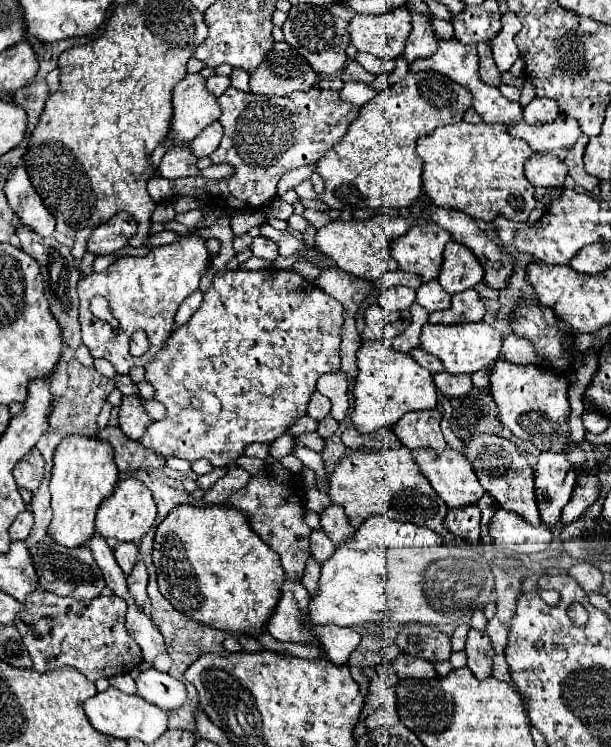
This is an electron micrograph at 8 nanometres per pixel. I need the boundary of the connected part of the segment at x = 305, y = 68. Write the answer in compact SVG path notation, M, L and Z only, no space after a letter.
M277 42L263 58L263 64L251 74L249 86L253 94L289 96L291 92L307 92L317 82L317 72L287 42Z

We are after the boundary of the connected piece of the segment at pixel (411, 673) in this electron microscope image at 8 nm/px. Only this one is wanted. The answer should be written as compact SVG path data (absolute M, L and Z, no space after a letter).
M401 654L399 658L395 658L393 672L397 674L399 680L407 680L407 678L431 680L431 678L437 678L437 670L431 662L419 660L419 658L413 658L413 656L407 656L407 654Z

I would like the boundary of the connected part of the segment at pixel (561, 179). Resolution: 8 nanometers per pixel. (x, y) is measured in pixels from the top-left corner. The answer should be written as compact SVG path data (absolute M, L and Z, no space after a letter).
M533 154L525 164L525 174L535 188L561 188L567 178L567 168L553 154Z

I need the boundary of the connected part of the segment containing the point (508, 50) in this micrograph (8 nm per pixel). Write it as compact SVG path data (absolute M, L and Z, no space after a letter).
M507 12L501 18L501 22L503 22L503 28L491 40L491 50L493 50L493 60L495 60L497 68L499 68L499 72L509 72L509 68L519 58L519 50L517 50L513 38L519 32L521 24L519 24L519 18L515 16L515 12Z

